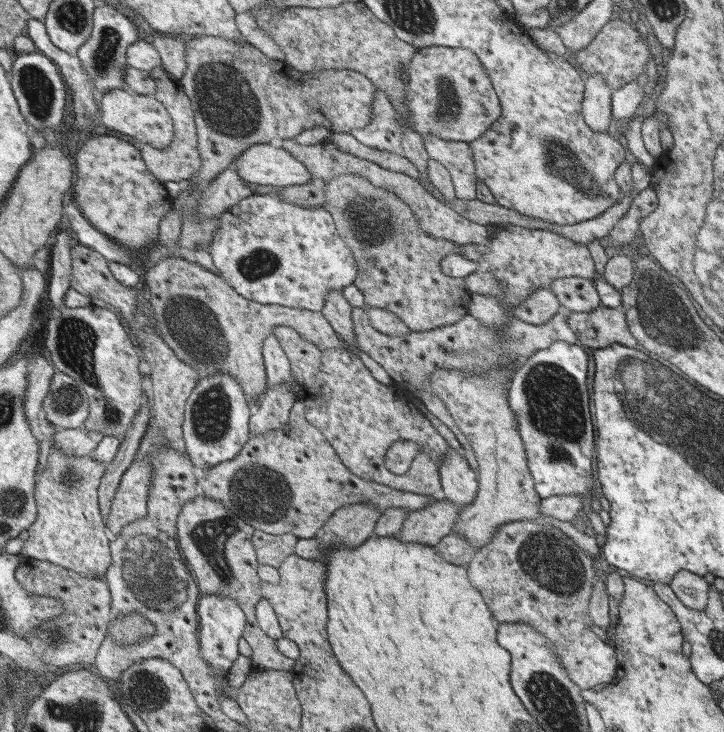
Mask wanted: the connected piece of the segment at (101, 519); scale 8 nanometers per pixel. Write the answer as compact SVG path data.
M51 447L47 465L41 473L36 488L36 501L40 514L35 523L28 528L28 539L20 554L28 559L51 562L63 568L73 570L83 577L97 576L105 578L108 569L115 563L115 534L109 528L109 519L105 518L100 497L100 484L106 475L106 465L90 456L67 456L56 447Z

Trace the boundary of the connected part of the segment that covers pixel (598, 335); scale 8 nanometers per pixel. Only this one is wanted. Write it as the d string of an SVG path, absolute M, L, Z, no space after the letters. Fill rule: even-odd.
M605 306L590 311L572 312L567 316L568 327L577 336L577 342L589 348L605 348L609 344L635 346L622 311Z

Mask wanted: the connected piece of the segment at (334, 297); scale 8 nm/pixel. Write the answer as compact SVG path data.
M340 290L329 291L324 300L325 312L320 312L332 325L337 336L347 344L347 348L356 348L352 333L352 306L343 298Z

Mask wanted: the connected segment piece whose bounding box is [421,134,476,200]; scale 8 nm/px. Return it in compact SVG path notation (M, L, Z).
M421 135L428 156L443 165L449 173L456 198L475 199L474 162L467 143L445 141L433 135Z

